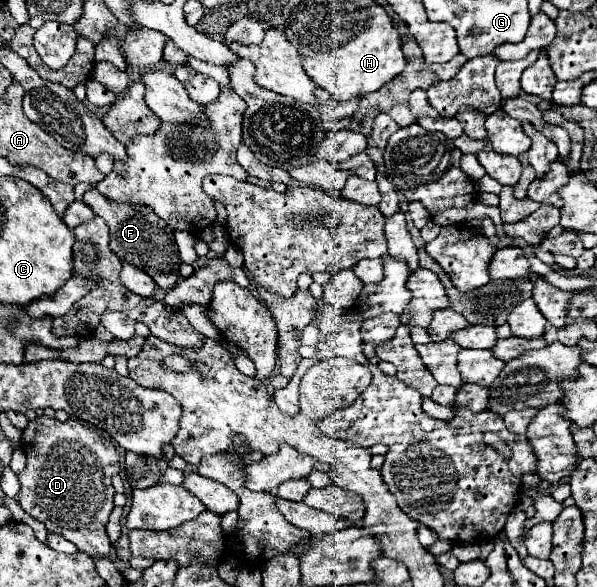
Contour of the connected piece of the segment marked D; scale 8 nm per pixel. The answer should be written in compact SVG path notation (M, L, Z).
M48 417L30 421L22 433L22 443L28 461L26 469L18 475L22 485L18 497L20 507L92 559L110 557L112 543L106 535L106 523L114 507L114 487L110 481L120 471L116 445L76 419L62 423Z

